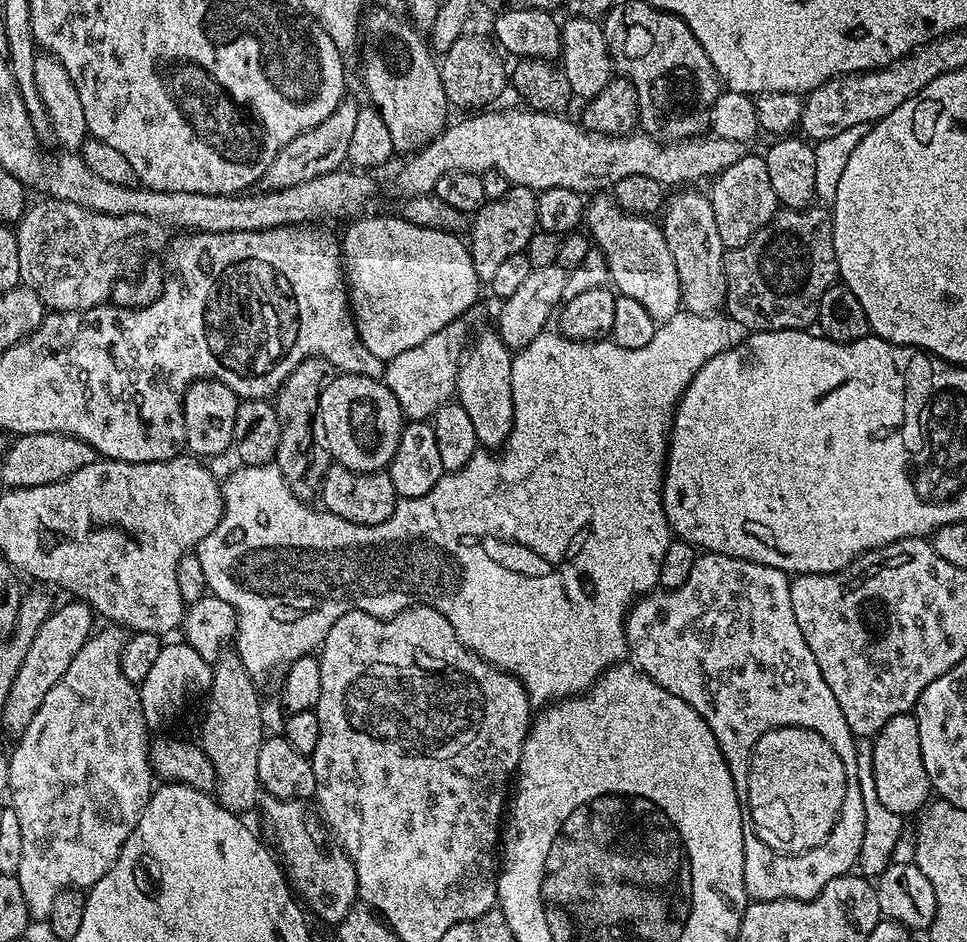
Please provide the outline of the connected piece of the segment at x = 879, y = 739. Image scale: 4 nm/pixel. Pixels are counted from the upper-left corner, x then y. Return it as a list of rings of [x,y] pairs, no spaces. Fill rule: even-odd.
[[[898,714],[890,718],[890,722],[886,722],[886,726],[882,726],[882,730],[876,733],[872,740],[872,749],[874,750],[874,786],[878,790],[878,799],[881,800],[882,806],[886,806],[886,810],[894,810],[894,814],[899,816],[915,817],[929,803],[932,792],[932,783],[928,781],[926,765],[922,763],[922,745],[918,738],[918,722],[915,715]]]

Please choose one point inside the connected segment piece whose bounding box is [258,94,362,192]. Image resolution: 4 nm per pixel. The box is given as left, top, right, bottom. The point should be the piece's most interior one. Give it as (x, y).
(321, 150)

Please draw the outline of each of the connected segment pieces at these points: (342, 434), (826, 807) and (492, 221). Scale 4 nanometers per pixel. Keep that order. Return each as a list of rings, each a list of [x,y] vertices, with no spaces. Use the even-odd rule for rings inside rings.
[[[348,373],[335,375],[320,392],[317,419],[324,430],[322,438],[329,457],[343,468],[360,473],[387,469],[406,423],[398,400],[383,381]]]
[[[775,728],[762,734],[752,751],[746,781],[746,808],[756,837],[782,856],[801,856],[803,852],[820,848],[838,822],[847,785],[848,769],[844,767],[842,758],[834,754],[834,746],[830,746],[830,742],[826,742],[826,738],[813,728]]]
[[[512,187],[502,198],[489,200],[479,212],[475,213],[470,224],[472,240],[467,241],[468,253],[474,262],[474,274],[481,282],[490,282],[494,278],[498,265],[510,254],[518,254],[527,249],[530,238],[538,230],[536,222],[537,193],[531,188]]]

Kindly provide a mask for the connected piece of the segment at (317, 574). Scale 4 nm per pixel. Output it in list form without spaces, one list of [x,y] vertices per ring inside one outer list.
[[[681,310],[669,320],[663,321],[657,327],[654,338],[650,338],[650,342],[646,342],[646,346],[638,350],[626,350],[610,338],[571,340],[568,336],[561,336],[556,330],[540,332],[534,342],[519,349],[512,358],[514,422],[504,447],[495,454],[488,450],[476,451],[470,462],[462,466],[462,470],[441,476],[430,494],[422,494],[422,498],[401,499],[394,514],[390,514],[386,522],[378,522],[374,526],[346,522],[333,512],[315,512],[311,503],[297,498],[290,486],[286,486],[286,478],[282,478],[275,463],[236,466],[222,480],[224,516],[218,526],[214,526],[210,534],[206,534],[198,549],[202,570],[206,574],[208,592],[222,598],[222,602],[230,602],[230,606],[236,611],[235,655],[239,656],[252,677],[261,678],[271,668],[283,669],[300,656],[315,653],[324,643],[326,634],[330,634],[330,626],[334,626],[334,622],[338,622],[342,614],[365,612],[385,618],[396,616],[402,610],[400,596],[409,596],[412,599],[409,601],[427,604],[428,607],[438,610],[438,614],[442,614],[442,618],[446,618],[446,622],[454,626],[454,634],[458,634],[458,638],[471,652],[520,680],[533,705],[547,706],[569,696],[579,696],[593,682],[599,680],[606,669],[621,663],[629,655],[628,638],[624,633],[628,609],[637,598],[653,591],[660,583],[662,558],[666,554],[666,546],[670,546],[674,539],[660,497],[660,491],[664,488],[664,466],[668,458],[672,418],[694,374],[698,374],[698,370],[702,370],[702,366],[706,366],[710,358],[714,358],[714,354],[722,354],[732,347],[732,331],[734,325],[727,315],[706,316]]]

